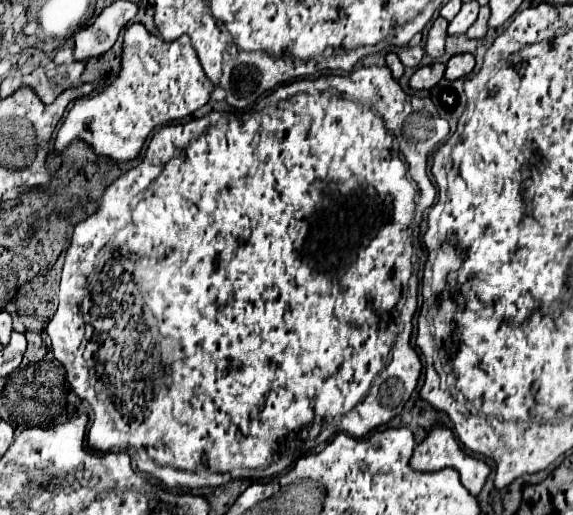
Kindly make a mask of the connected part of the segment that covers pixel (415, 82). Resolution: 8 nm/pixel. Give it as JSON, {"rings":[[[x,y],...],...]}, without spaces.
{"rings":[[[433,63],[433,65],[427,65],[427,67],[419,67],[413,73],[413,77],[409,79],[409,87],[417,89],[417,91],[431,89],[443,79],[443,73],[445,73],[445,65],[443,63]]]}

